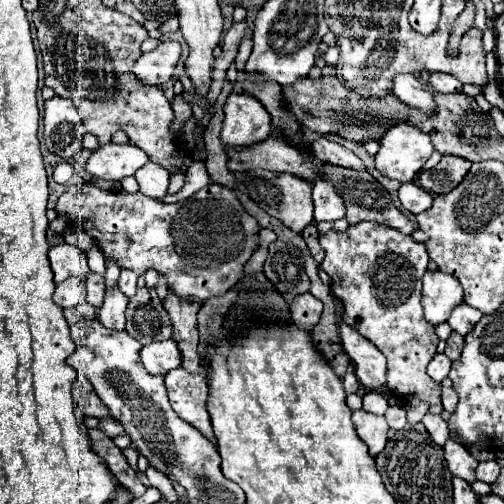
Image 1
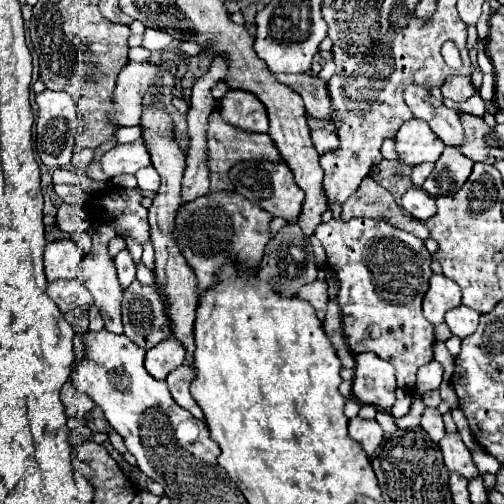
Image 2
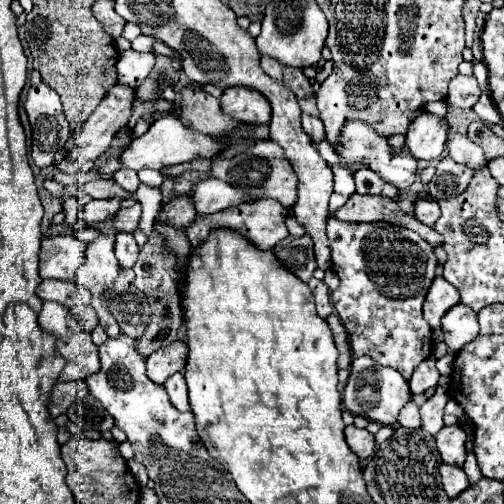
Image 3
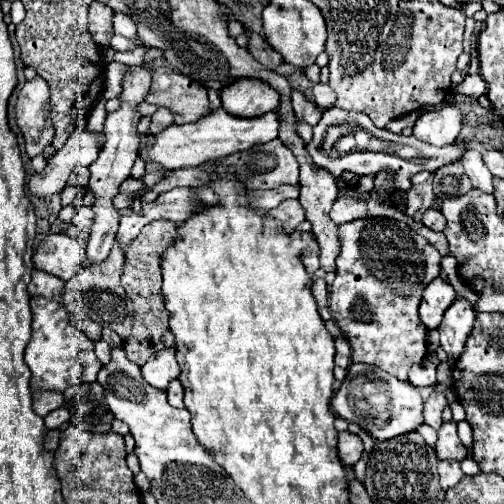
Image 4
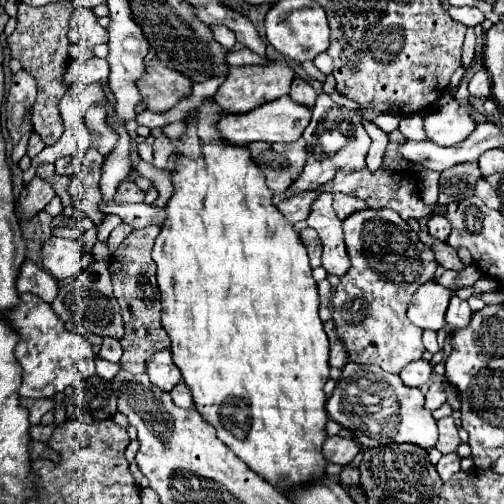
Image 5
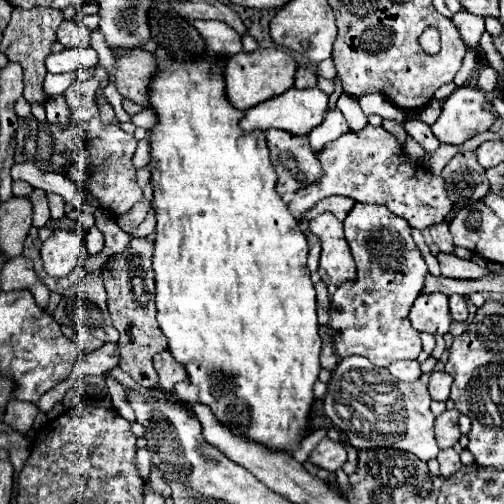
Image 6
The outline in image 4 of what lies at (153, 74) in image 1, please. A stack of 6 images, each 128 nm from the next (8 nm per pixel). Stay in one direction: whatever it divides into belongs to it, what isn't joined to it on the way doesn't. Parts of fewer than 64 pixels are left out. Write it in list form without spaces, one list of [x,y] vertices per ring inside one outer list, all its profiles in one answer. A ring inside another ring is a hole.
[[[74,130],[66,146],[60,148],[56,156],[48,162],[44,174],[34,174],[30,178],[28,182],[30,192],[44,198],[60,192],[66,186],[72,170],[78,166],[90,166],[96,160],[98,152],[100,152],[100,146],[98,146],[96,132]]]

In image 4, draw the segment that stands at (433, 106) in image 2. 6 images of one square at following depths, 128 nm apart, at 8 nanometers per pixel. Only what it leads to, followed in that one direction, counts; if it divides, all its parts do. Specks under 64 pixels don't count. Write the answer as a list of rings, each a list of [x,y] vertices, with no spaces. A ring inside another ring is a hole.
[[[470,148],[464,152],[460,162],[462,162],[474,188],[480,188],[484,192],[492,192],[492,176],[490,176],[490,170],[486,168],[486,164],[482,160],[482,152]]]

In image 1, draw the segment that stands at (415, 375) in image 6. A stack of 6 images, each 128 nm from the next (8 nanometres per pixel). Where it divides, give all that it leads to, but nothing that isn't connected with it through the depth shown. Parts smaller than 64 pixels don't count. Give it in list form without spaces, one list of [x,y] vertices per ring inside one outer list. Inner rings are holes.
[[[436,354],[432,360],[430,360],[430,364],[428,364],[428,374],[430,374],[430,378],[432,380],[436,380],[436,382],[442,382],[446,376],[448,376],[448,372],[450,372],[450,358],[446,356],[446,354]]]

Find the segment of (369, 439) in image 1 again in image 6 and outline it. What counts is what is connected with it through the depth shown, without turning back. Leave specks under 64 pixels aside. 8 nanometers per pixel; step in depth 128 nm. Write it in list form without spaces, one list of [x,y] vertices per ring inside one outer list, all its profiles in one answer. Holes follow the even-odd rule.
[[[324,438],[310,454],[310,462],[320,466],[320,468],[326,468],[330,472],[336,472],[338,468],[344,466],[346,462],[346,456],[348,456],[348,450],[346,450],[346,444],[344,442],[334,442],[330,438]]]

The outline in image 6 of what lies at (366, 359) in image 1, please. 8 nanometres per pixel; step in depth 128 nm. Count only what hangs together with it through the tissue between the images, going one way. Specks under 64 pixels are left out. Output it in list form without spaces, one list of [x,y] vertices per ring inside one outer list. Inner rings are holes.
[[[352,356],[340,360],[328,382],[324,412],[344,434],[346,442],[358,450],[364,448],[396,448],[416,454],[428,462],[436,458],[434,414],[430,412],[430,394],[424,382],[400,382],[386,368],[374,366],[370,360]]]

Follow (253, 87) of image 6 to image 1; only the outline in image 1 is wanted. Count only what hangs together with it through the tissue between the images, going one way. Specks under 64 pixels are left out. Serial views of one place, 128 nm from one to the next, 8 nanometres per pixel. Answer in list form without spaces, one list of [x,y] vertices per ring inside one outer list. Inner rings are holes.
[[[230,94],[224,104],[224,126],[222,126],[222,144],[228,148],[244,148],[254,146],[258,142],[264,142],[272,128],[272,118],[266,112],[266,108],[252,96],[252,94]]]

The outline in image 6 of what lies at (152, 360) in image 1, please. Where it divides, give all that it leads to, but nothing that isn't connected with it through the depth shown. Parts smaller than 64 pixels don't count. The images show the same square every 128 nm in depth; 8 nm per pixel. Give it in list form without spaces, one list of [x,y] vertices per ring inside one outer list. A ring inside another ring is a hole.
[[[168,350],[154,356],[154,368],[158,372],[158,386],[164,390],[172,390],[174,384],[188,378],[184,368],[180,368],[180,364],[176,364],[176,360],[172,360],[172,354]]]

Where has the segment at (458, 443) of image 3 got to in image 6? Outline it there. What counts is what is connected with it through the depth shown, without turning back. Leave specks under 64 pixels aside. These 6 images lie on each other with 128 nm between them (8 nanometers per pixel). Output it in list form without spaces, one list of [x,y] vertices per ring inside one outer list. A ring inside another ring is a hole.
[[[456,408],[442,412],[436,418],[436,442],[440,450],[452,448],[460,440],[460,430],[458,430],[458,416],[460,412]]]

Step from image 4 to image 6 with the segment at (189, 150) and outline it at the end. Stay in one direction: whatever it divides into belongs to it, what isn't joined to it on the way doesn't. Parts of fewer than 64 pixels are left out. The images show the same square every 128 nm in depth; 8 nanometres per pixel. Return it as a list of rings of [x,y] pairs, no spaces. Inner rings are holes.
[[[318,86],[306,88],[306,90],[290,88],[288,92],[246,110],[244,118],[240,120],[240,130],[248,134],[248,132],[256,132],[256,130],[268,132],[270,128],[278,128],[278,130],[292,132],[294,136],[304,136],[322,122],[326,108],[328,108],[328,96]]]

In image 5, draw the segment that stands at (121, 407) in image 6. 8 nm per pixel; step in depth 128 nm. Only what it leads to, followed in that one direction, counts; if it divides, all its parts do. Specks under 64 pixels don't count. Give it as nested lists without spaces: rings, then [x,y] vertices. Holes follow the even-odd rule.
[[[96,358],[96,374],[100,374],[104,380],[112,378],[116,372],[118,372],[118,364],[108,362],[104,358]]]

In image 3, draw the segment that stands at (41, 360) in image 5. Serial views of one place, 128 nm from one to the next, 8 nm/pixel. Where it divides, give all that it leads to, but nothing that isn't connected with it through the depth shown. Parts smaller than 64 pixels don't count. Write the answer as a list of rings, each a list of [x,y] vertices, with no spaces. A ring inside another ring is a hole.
[[[44,302],[38,316],[42,328],[58,338],[58,352],[66,358],[66,368],[60,374],[62,382],[86,380],[100,370],[98,350],[86,330],[82,330],[70,316],[68,308],[56,302]]]

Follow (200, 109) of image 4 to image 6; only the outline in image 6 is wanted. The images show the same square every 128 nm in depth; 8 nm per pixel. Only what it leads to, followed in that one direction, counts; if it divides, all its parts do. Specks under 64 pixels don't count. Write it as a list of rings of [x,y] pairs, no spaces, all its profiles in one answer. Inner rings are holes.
[[[138,48],[136,52],[118,52],[116,58],[118,92],[142,106],[150,106],[150,82],[158,72],[154,54]]]

